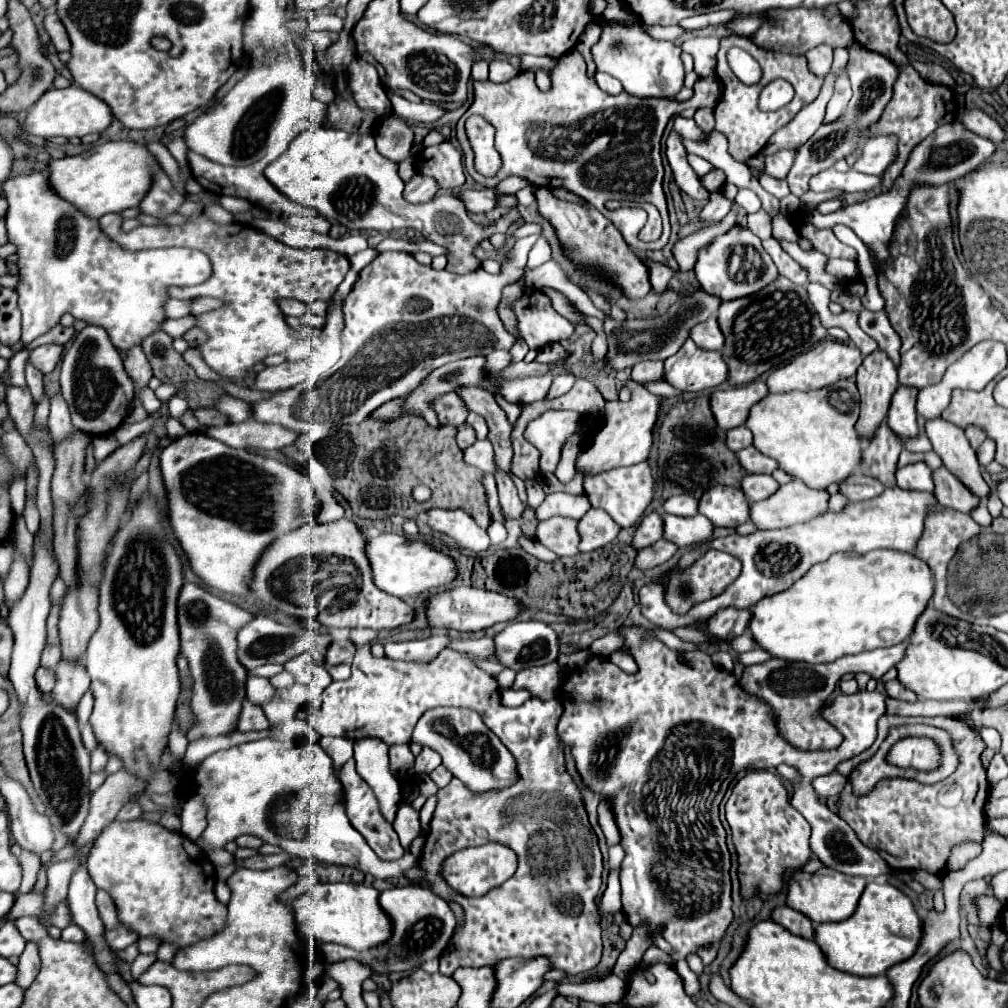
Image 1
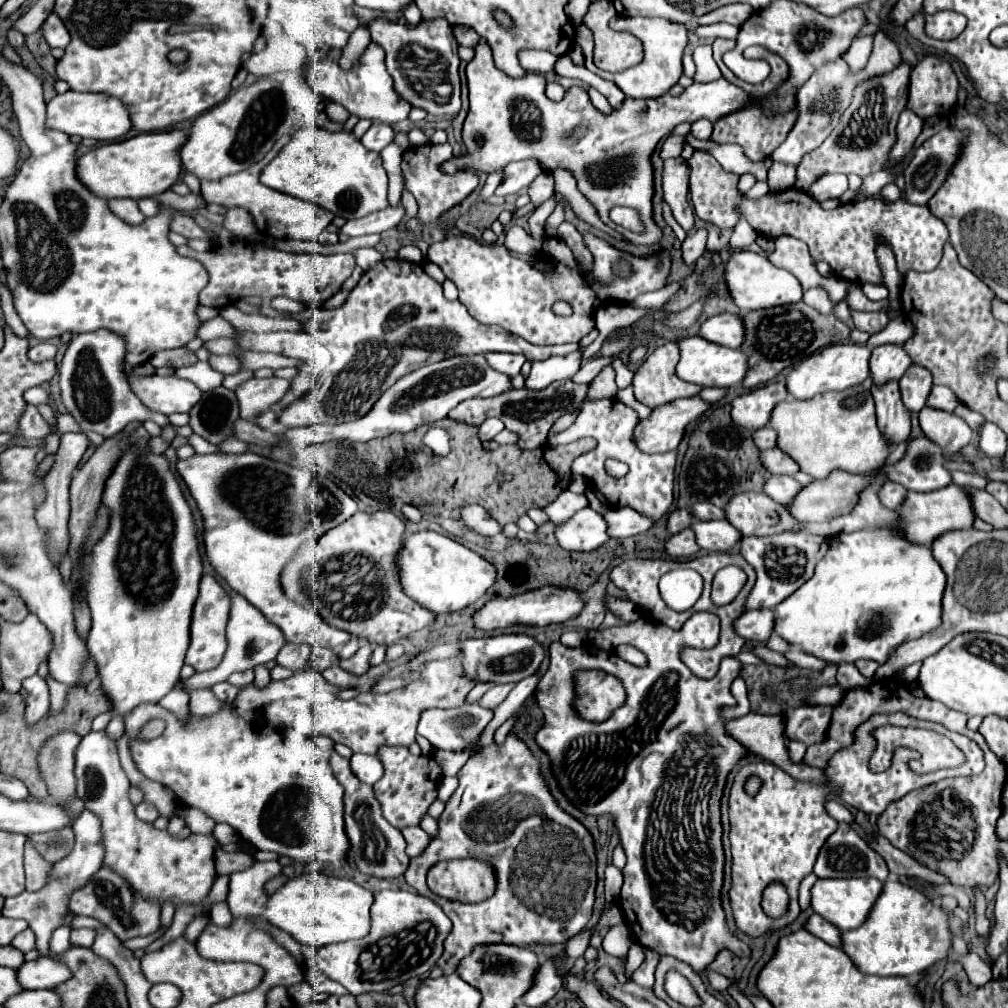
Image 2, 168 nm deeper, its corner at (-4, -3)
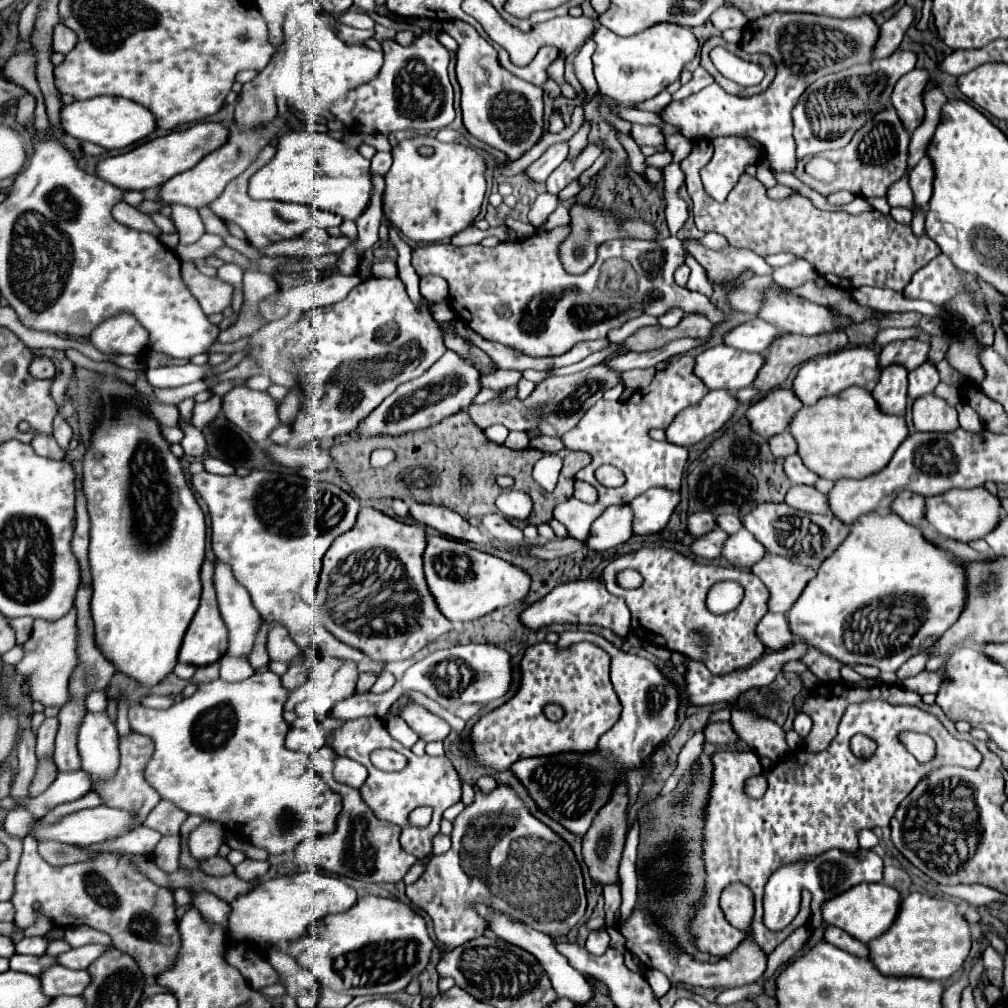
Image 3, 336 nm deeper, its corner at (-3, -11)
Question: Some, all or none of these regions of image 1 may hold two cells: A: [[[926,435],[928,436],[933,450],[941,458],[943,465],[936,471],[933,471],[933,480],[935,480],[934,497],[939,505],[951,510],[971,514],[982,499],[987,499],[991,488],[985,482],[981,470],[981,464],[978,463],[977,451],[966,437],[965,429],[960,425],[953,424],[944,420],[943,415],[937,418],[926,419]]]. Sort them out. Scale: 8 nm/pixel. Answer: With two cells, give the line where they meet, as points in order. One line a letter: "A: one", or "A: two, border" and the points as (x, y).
A: two, border (942, 465), (962, 482), (981, 499)

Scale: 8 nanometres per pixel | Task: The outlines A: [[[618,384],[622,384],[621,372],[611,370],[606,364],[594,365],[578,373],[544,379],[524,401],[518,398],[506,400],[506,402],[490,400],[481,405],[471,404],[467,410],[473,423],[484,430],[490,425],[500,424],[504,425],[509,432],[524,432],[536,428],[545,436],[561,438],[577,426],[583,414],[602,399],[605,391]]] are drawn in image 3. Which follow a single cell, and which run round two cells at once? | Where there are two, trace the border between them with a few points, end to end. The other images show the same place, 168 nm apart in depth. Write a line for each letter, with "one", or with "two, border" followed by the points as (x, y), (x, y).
A: one

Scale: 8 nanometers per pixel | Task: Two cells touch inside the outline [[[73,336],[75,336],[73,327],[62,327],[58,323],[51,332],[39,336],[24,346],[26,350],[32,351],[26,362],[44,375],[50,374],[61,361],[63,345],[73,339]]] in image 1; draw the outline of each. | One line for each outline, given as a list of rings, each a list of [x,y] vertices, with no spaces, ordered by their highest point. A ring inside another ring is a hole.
[[[58,323],[57,327],[52,328],[51,332],[39,336],[39,338],[34,339],[34,341],[24,347],[26,350],[35,350],[39,346],[50,344],[64,345],[73,339],[73,336],[75,336],[73,327],[62,327]]]
[[[50,344],[39,346],[31,351],[26,362],[45,375],[50,374],[56,365],[59,364],[64,349],[63,345]]]

